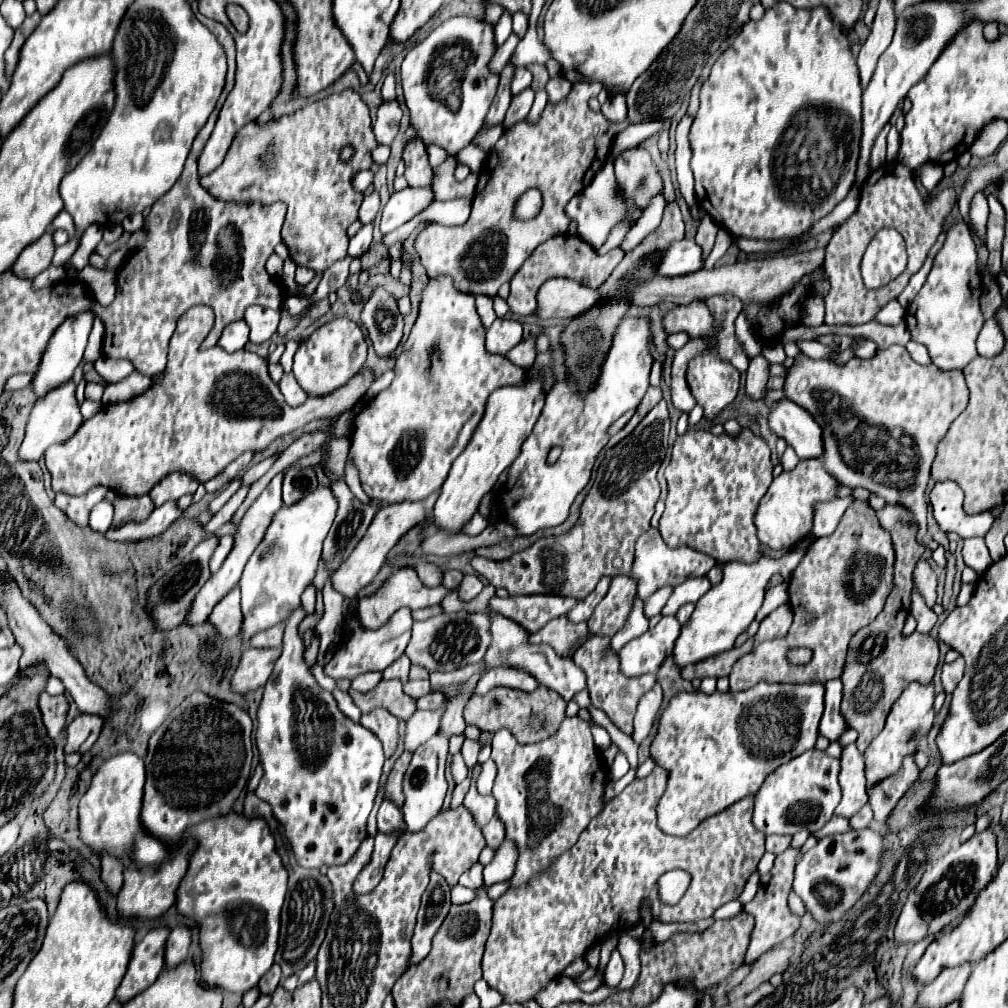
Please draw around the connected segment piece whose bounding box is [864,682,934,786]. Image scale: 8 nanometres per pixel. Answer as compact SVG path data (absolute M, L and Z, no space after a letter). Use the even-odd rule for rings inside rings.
M934 682L932 684L908 684L908 688L900 694L900 698L894 702L884 730L872 740L868 746L864 760L866 760L866 780L868 786L880 782L882 778L898 772L902 758L908 754L914 754L918 748L918 742L922 736L928 734L932 722L934 722Z

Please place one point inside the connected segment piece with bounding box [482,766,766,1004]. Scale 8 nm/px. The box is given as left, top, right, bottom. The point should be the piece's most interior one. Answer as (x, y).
(597, 887)

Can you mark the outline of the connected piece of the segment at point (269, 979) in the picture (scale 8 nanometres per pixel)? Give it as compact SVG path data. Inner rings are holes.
M274 964L274 966L260 978L260 984L258 984L260 992L262 992L262 994L272 994L272 992L276 990L276 986L280 984L280 978L282 978L280 966Z

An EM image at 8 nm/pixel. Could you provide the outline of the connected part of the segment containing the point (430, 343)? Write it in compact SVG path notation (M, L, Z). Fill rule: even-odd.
M448 276L426 282L418 320L396 360L396 376L390 388L370 400L354 418L348 460L358 468L362 488L370 498L392 504L424 500L432 492L438 492L452 462L466 448L482 420L488 396L500 386L522 386L526 382L524 368L508 362L506 356L488 356L484 350L484 332L486 328L480 322L472 294L458 292Z

